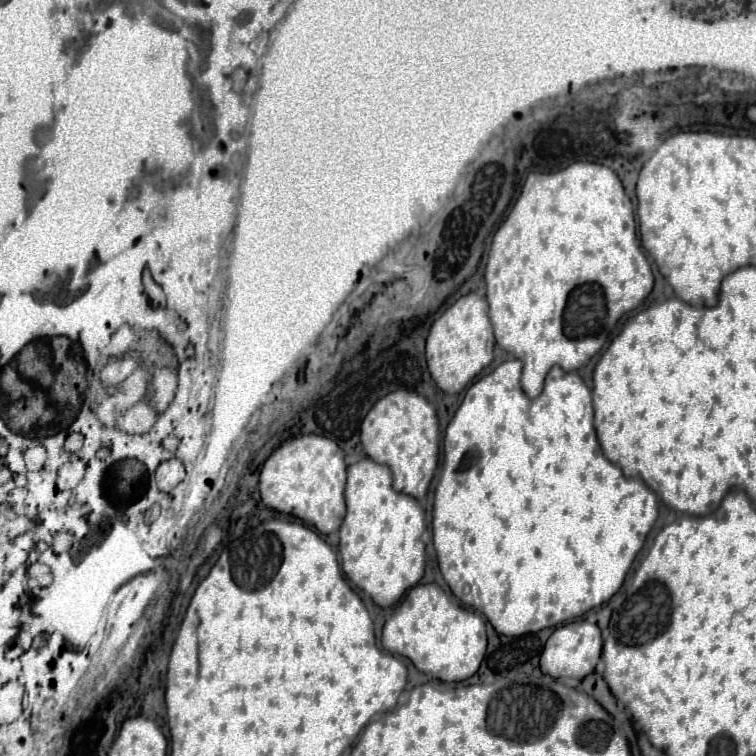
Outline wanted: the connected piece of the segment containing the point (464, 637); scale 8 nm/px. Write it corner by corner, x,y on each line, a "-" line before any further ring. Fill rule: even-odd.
436,584
414,586
384,624
382,646
392,654
408,658
424,674
432,674
442,682
462,682
474,676
484,660
485,620
470,608
452,604
446,592

